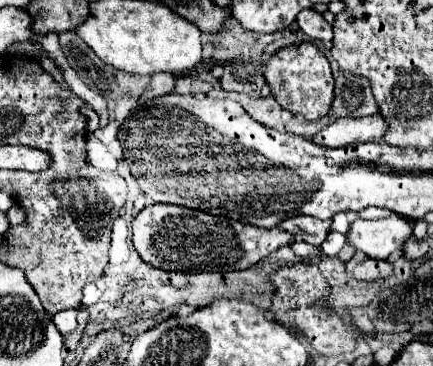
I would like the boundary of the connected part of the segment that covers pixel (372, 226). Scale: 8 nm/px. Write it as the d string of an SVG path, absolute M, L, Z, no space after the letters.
M390 215L374 221L356 219L354 223L350 223L346 239L356 251L362 251L370 259L386 259L392 251L402 249L402 243L410 235L412 235L410 219Z

